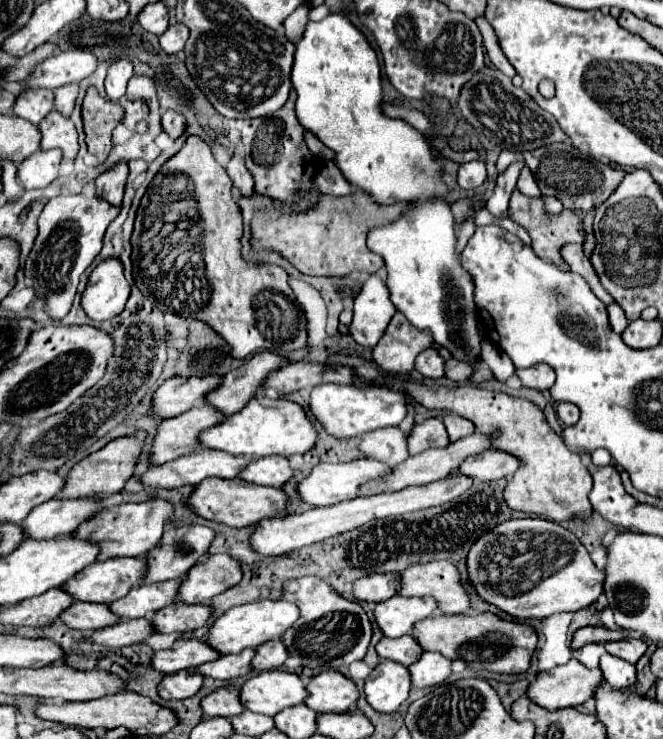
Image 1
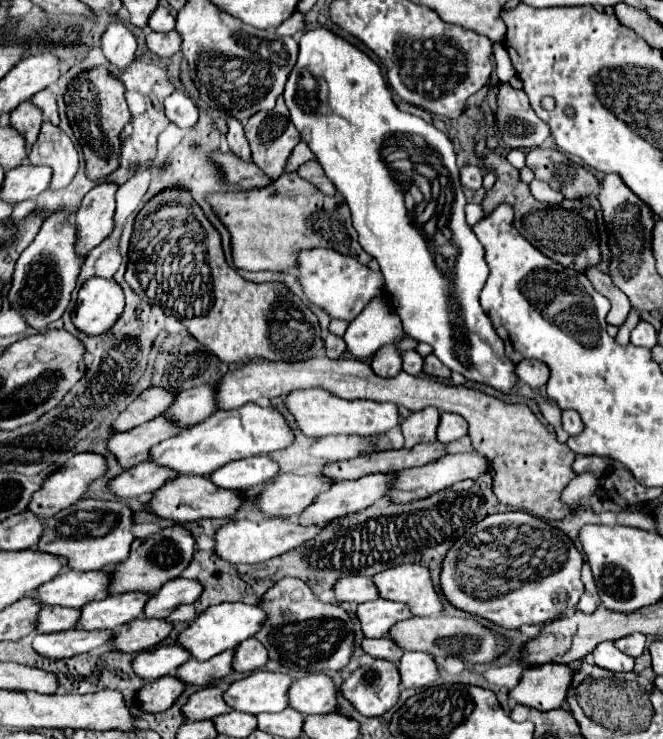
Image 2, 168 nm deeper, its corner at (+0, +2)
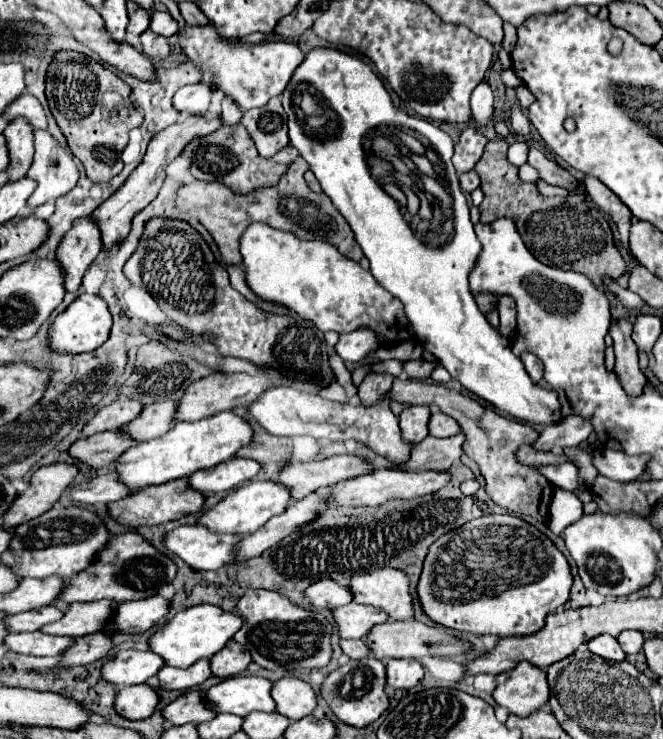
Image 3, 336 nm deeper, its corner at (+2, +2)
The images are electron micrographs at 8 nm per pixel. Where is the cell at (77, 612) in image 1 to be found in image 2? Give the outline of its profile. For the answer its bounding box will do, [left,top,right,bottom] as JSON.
[37,606,79,632]

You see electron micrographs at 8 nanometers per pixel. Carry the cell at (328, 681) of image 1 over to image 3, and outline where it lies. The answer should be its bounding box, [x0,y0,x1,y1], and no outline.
[271,678,317,720]

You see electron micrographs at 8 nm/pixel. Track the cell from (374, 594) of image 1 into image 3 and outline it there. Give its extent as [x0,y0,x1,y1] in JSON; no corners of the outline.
[305,580,353,608]

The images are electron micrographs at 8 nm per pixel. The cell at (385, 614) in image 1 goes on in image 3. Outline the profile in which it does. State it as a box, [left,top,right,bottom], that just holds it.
[333,602,389,640]

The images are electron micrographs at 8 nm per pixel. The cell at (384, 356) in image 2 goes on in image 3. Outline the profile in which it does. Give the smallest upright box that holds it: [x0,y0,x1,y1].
[359,372,393,406]

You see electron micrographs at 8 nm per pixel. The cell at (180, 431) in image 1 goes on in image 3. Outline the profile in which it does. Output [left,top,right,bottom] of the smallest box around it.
[71,430,137,468]

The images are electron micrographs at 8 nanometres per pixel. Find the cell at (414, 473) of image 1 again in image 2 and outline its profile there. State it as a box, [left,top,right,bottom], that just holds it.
[297,474,389,526]

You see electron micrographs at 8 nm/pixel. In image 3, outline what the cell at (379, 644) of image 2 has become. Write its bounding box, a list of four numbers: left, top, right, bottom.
[341,640,371,660]

